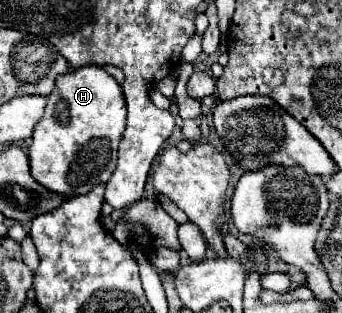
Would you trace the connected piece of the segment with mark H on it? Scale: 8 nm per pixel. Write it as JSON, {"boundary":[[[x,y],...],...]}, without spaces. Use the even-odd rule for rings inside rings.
{"boundary":[[[81,66],[63,76],[57,76],[53,92],[47,96],[43,118],[35,124],[33,144],[29,148],[29,164],[33,178],[61,196],[79,196],[89,192],[95,184],[107,182],[117,164],[117,146],[123,138],[127,118],[127,104],[123,100],[121,84],[101,66]]]}

